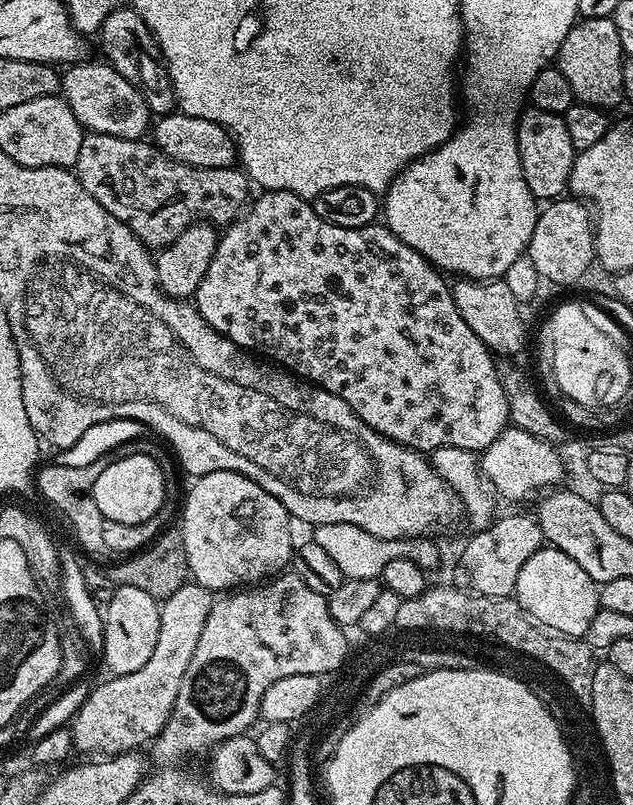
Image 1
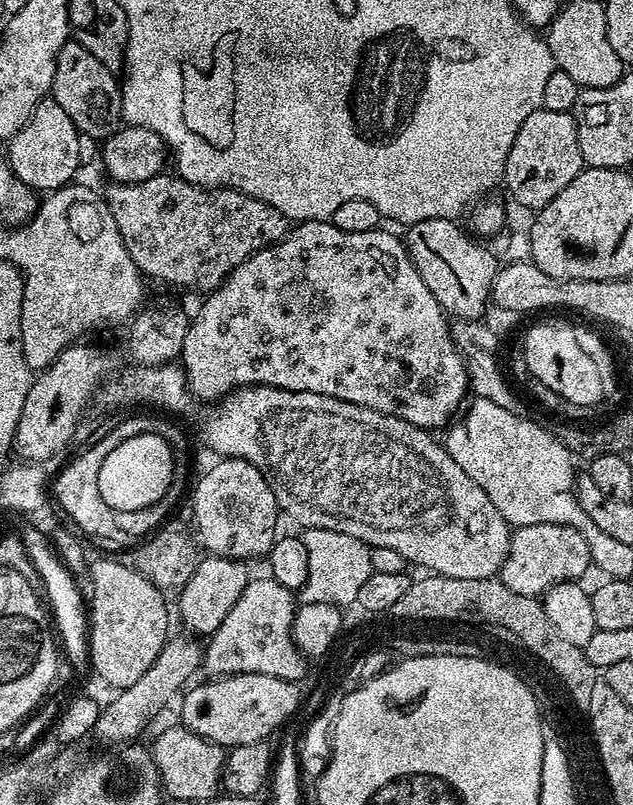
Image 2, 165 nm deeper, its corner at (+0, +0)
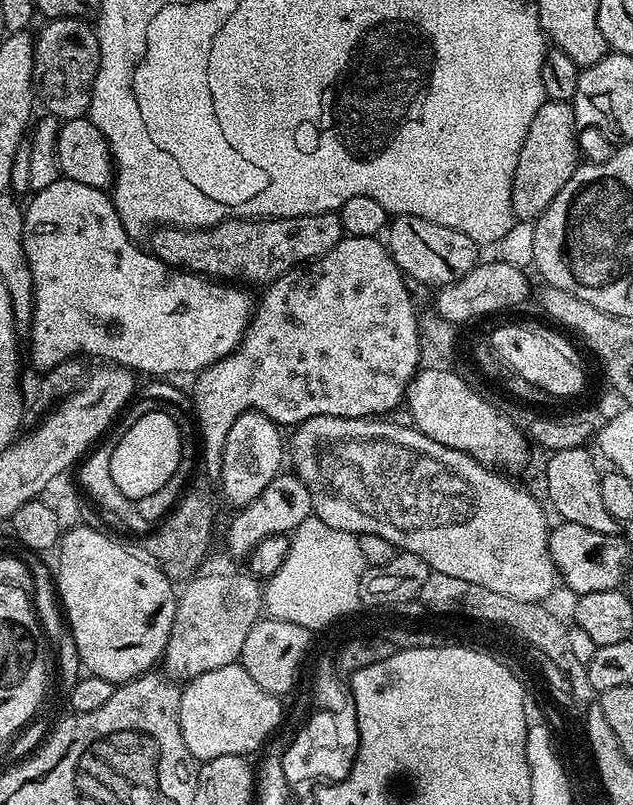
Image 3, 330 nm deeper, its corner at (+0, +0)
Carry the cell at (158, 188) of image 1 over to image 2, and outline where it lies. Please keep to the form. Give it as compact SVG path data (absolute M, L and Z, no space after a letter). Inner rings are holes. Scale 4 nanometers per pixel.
M161 174L146 178L146 182L133 184L109 183L106 191L108 209L114 214L118 234L122 234L126 250L138 266L141 276L149 281L161 280L164 284L177 284L192 292L207 294L234 271L246 258L271 244L277 244L288 233L290 222L281 212L266 202L236 188L201 188L191 184L179 174Z

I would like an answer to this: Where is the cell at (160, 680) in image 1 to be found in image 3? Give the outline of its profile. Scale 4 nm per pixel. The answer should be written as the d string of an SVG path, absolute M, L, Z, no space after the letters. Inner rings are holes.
M281 474L272 479L270 486L266 486L254 502L243 505L237 512L240 513L228 528L228 552L232 556L246 558L252 553L252 547L262 542L262 538L291 534L306 517L313 515L310 490L306 490L295 474Z

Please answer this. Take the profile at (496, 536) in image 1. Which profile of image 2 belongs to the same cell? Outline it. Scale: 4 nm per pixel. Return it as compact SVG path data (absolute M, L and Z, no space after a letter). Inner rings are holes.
M566 525L522 526L512 532L512 541L508 553L500 567L498 578L514 594L543 597L548 589L564 580L579 581L590 570L591 552L585 539L575 528Z

